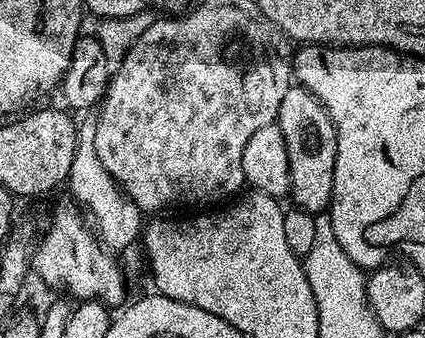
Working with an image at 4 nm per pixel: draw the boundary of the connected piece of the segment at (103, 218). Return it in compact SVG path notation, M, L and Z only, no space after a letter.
M79 121L77 128L76 156L72 156L72 168L68 179L70 194L75 198L71 199L81 207L85 217L92 223L98 241L111 252L121 252L141 239L144 212L119 188L118 182L112 180L108 168L100 164L100 156L96 153L96 121Z

